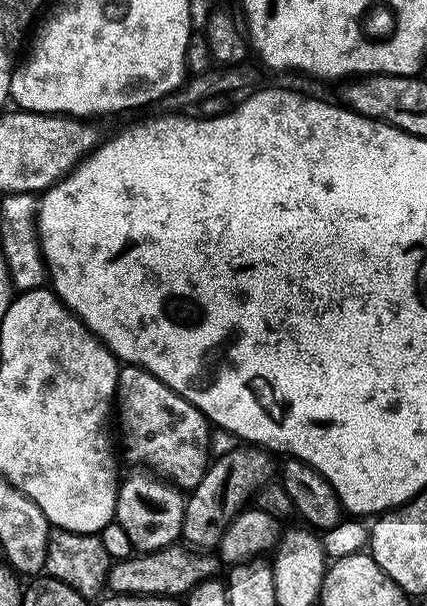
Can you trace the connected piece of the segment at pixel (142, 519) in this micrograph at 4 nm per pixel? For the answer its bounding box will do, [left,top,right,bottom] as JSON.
[116,473,185,551]

